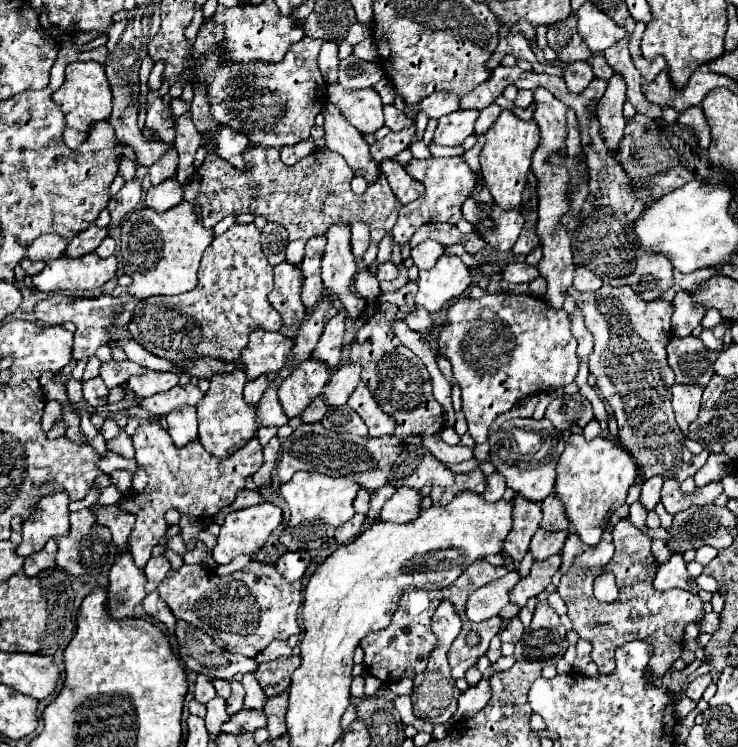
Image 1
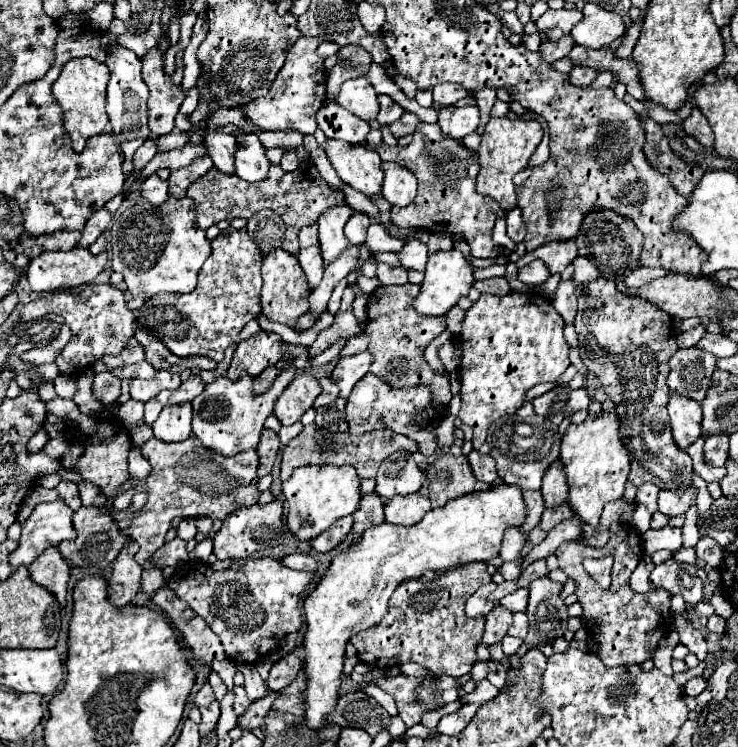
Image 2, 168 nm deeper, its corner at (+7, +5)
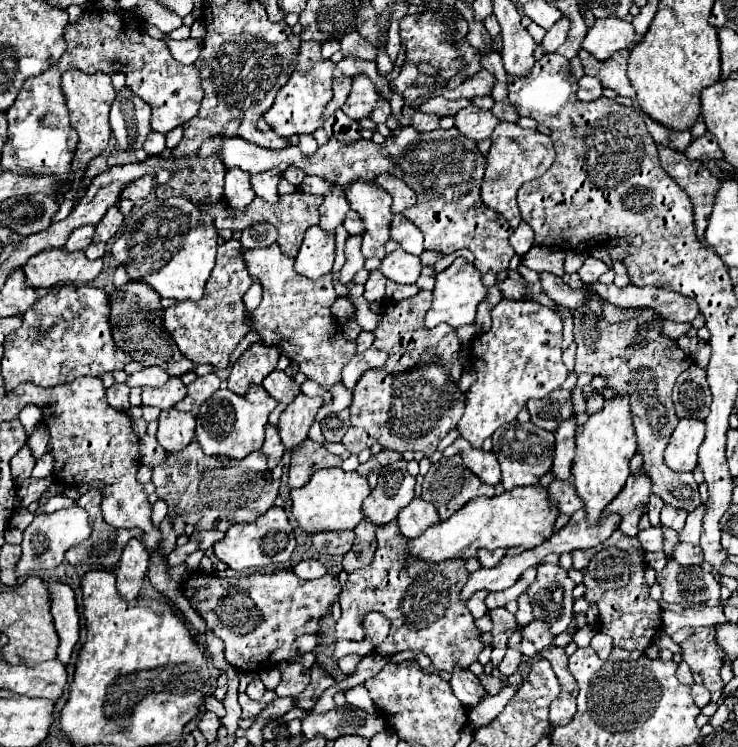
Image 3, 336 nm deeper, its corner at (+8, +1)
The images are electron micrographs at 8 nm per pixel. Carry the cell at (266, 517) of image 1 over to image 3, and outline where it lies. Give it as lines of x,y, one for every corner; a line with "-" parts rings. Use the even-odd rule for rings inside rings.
272,507
268,513
264,513
254,523
236,523
226,531
226,537
218,543
214,543
216,557
226,563
234,571
254,569
254,567
266,567
266,565
280,565
286,563
296,547
294,529
284,513
282,507

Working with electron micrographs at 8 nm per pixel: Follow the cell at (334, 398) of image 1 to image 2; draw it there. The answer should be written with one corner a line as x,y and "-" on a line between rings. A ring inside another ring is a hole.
369,351
339,359
339,363
335,365
335,369
331,373
331,381
337,383
337,387
339,387
339,397
343,397
343,399
349,397
355,383
369,371
369,363
371,363

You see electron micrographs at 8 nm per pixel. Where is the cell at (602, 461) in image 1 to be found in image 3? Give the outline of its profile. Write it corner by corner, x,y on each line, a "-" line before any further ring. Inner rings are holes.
616,395
612,399
606,399
604,407
598,413
590,415
582,427
578,427
572,475
574,475
576,493
584,501
588,523
596,523
596,519
600,519
606,505
624,487
630,475
630,459
636,453
636,447
638,447
636,431
632,425
632,411
630,411
628,395

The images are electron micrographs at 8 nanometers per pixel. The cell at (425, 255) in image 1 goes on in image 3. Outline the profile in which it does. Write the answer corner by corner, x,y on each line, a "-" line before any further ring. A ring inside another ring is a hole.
396,249
394,253
388,253
384,257
380,271
386,279
408,285
408,283
416,283
416,279
420,277
422,265
416,255
410,255
404,249

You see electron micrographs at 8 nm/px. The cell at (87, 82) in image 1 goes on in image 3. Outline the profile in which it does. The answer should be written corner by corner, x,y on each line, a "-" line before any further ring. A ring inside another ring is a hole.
66,71
62,75
62,89
66,95
66,103
70,109
70,121
72,127
78,131
80,141
76,147
76,155
72,161
72,171
82,173
88,169
90,161
98,155
104,153
104,149
108,147
108,141
112,137
110,131
110,123
108,123
108,113
112,107
112,101
116,99
116,91
112,87
110,75
106,73
82,73
82,71

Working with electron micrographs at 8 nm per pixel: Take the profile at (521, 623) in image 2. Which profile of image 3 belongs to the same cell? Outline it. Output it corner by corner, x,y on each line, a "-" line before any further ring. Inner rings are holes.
532,621
528,625
524,625
524,635
526,639
530,639
538,651
552,647
554,645
554,635
550,633
548,623
540,623
540,621

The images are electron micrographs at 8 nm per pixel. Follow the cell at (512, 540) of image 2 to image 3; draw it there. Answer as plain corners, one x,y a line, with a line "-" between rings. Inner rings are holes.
478,549
476,551
476,559
480,561
482,567
496,567
500,563
500,559
506,555
506,549
496,549
496,551
488,551
488,549

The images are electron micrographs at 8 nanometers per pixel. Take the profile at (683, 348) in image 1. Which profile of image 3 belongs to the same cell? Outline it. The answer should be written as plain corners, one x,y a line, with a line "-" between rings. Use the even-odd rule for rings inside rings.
692,365
688,371
684,371
676,381
672,399
678,419
688,417
688,419
706,421
712,403
710,387
706,383
706,369

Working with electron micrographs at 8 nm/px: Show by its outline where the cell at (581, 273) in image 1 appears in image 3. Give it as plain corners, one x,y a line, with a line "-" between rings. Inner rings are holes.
588,257
586,261
584,261
584,265
578,269
578,275
580,275
580,279
584,281
584,283
592,283
592,281
596,281
602,273
606,273
608,271
608,265
604,265
602,261
598,261
598,259
594,259
594,257

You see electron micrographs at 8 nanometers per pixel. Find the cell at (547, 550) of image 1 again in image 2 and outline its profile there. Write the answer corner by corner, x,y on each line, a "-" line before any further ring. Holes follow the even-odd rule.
563,503
561,507
545,509
545,511
543,511
543,517
541,517
541,521
539,521
539,527
545,529
545,531
551,531
557,523
561,523
561,521
565,521
565,519
571,519
571,517
575,517
573,511
571,511
571,507
569,507
567,503

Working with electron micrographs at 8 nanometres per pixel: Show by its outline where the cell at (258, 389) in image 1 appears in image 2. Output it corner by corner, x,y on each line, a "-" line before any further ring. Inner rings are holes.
267,367
261,375
257,375
257,377
253,379
253,393
259,395
259,393
267,391
267,387
271,387
275,375
277,375
277,367

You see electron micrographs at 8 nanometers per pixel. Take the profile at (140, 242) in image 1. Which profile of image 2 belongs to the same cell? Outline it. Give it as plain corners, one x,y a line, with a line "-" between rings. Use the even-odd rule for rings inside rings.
169,197
159,207
139,199
135,205
123,209
123,211
119,209
113,215
113,221
111,221
111,265
113,265
113,271
117,271
125,277
127,291
133,297
139,297
139,295
151,297
161,291
169,291
169,293
193,291
193,287
197,285
197,271
209,257
209,251
211,251
209,239
205,237
205,231
197,227
195,203
189,197
183,197
183,199

